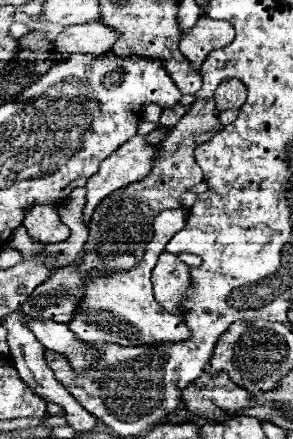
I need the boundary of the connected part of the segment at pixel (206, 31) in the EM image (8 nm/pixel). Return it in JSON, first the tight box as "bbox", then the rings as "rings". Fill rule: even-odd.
{"bbox":[180,17,234,71],"rings":[[[200,17],[194,29],[182,35],[180,51],[188,57],[194,71],[200,71],[202,61],[208,57],[210,51],[224,47],[234,39],[234,29],[228,21],[216,21],[210,17]]]}

